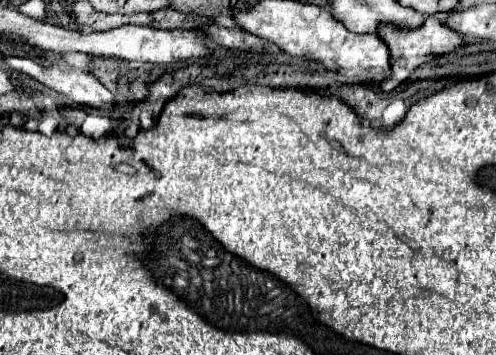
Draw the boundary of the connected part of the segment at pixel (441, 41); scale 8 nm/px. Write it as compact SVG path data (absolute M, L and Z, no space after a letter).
M427 17L425 19L425 23L423 23L423 27L419 27L419 31L397 31L395 27L381 27L381 39L389 45L389 49L391 49L391 69L393 69L393 75L391 75L391 79L387 79L387 81L383 81L381 83L381 89L385 91L385 93L389 93L389 91L393 91L397 85L401 85L403 81L407 81L409 77L411 77L411 73L419 67L419 65L423 65L423 63L427 63L427 61L431 61L433 57L437 57L437 55L445 55L445 53L453 53L453 51L457 51L459 47L463 47L465 45L465 39L463 39L463 35L461 33L457 33L457 31L453 31L453 29L449 29L439 17Z

